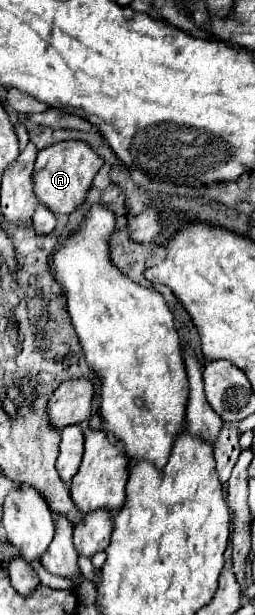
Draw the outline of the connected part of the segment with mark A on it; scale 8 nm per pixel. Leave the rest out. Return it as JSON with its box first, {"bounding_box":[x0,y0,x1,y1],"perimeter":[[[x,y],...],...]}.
{"bounding_box":[34,141,104,215],"perimeter":[[[62,141],[58,145],[50,145],[42,149],[36,157],[34,193],[38,201],[44,203],[54,215],[70,215],[76,207],[84,203],[86,193],[92,187],[92,179],[102,165],[104,159],[82,141]]]}

